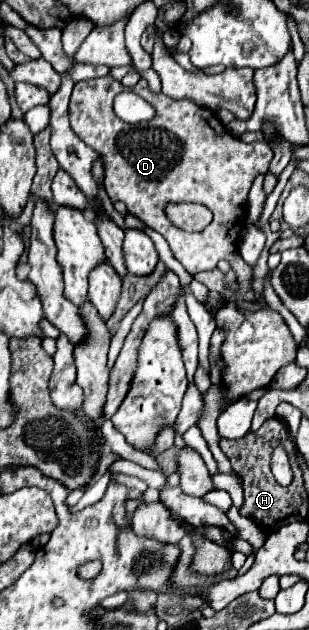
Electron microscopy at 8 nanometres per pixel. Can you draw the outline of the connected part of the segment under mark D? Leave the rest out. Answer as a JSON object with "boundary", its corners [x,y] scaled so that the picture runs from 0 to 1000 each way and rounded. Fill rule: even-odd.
{"boundary":[[[343,121],[343,124],[311,124],[298,130],[272,127],[272,130],[246,130],[233,152],[227,152],[227,200],[246,210],[246,216],[259,222],[272,222],[291,235],[304,235],[311,241],[324,241],[324,248],[337,251],[337,270],[343,270],[343,305],[356,311],[362,321],[395,317],[408,324],[408,330],[447,343],[472,359],[498,362],[505,368],[518,368],[537,384],[550,387],[550,397],[563,400],[563,406],[589,416],[589,422],[615,432],[615,435],[641,435],[660,429],[693,429],[699,419],[712,413],[738,413],[744,422],[757,425],[764,435],[764,473],[822,476],[822,463],[816,463],[816,425],[783,413],[777,400],[770,400],[770,381],[783,371],[783,362],[796,356],[796,317],[803,317],[803,305],[816,295],[816,286],[828,283],[828,276],[867,273],[874,257],[883,251],[880,237],[858,225],[825,225],[796,229],[757,216],[744,216],[744,210],[731,210],[725,197],[706,190],[699,197],[699,181],[628,165],[621,159],[550,159],[531,149],[498,149],[485,146],[479,133],[466,124],[447,127],[440,137],[427,137],[421,143],[440,146],[447,152],[472,156],[472,162],[485,162],[505,171],[505,187],[485,194],[453,194],[453,197],[414,197],[395,194],[362,171],[369,152],[401,146],[408,140]],[[544,321],[641,321],[660,324],[686,340],[693,349],[667,359],[667,365],[654,368],[595,368],[583,362],[570,362],[531,340],[531,327]]]}

